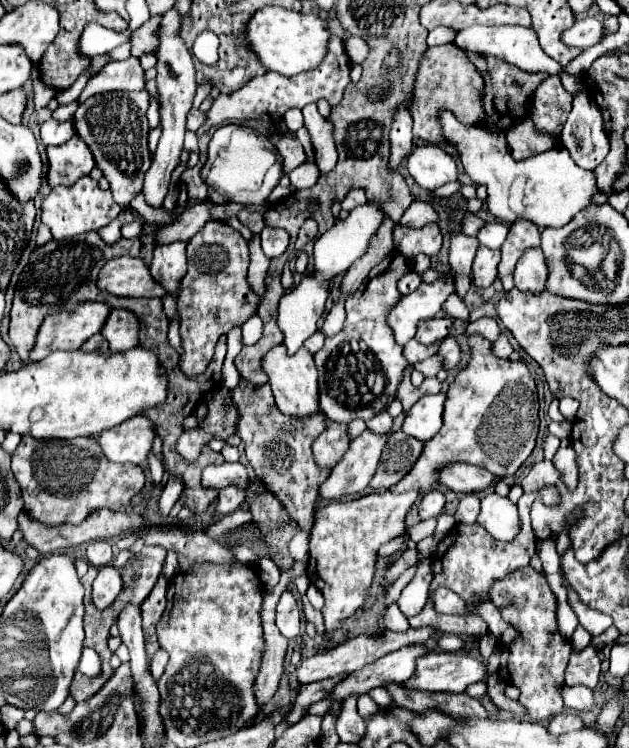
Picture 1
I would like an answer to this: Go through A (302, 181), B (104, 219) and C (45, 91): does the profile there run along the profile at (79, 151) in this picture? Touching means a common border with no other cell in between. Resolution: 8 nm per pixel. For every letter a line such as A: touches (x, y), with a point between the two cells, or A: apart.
A: apart
B: touches (69, 184)
C: apart

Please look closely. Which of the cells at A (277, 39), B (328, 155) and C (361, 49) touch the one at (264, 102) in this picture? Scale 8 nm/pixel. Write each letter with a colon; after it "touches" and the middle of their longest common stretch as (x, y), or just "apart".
A: touches (306, 71)
B: touches (307, 104)
C: touches (347, 53)

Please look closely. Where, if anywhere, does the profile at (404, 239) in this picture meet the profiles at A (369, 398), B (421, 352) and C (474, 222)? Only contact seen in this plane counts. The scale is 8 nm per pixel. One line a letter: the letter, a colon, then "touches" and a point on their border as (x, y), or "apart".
A: touches (403, 255)
B: apart
C: apart

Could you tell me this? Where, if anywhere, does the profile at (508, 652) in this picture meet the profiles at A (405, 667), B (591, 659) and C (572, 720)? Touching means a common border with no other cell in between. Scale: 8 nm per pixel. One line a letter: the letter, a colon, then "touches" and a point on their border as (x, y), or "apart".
A: apart
B: touches (566, 667)
C: touches (557, 714)

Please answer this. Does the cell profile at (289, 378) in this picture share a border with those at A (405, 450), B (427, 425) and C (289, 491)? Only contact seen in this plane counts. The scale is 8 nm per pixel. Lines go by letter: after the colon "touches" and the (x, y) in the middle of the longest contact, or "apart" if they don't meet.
A: apart
B: apart
C: touches (293, 416)

